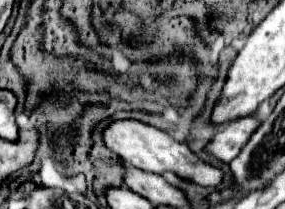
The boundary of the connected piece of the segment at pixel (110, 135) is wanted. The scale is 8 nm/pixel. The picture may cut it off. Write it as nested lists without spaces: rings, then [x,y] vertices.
[[[117,120],[113,122],[105,134],[103,140],[107,144],[109,150],[113,150],[115,154],[119,154],[123,160],[127,160],[131,166],[145,170],[145,172],[153,172],[153,174],[163,174],[163,172],[173,172],[175,176],[195,182],[199,186],[219,186],[223,182],[223,170],[215,168],[213,164],[201,160],[197,154],[191,152],[191,148],[185,142],[177,142],[171,134],[157,130],[153,126],[135,122],[135,120]]]

